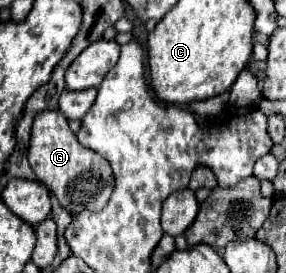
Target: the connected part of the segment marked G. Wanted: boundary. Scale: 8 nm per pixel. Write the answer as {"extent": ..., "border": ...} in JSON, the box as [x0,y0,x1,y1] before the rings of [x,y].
{"extent":[28,111,114,215],"border":[[[42,111],[34,119],[28,161],[36,173],[36,179],[42,181],[58,199],[58,203],[72,215],[82,211],[104,209],[112,191],[114,191],[114,173],[110,163],[102,159],[102,155],[82,147],[76,135],[68,127],[68,119],[62,117],[60,111]]]}

